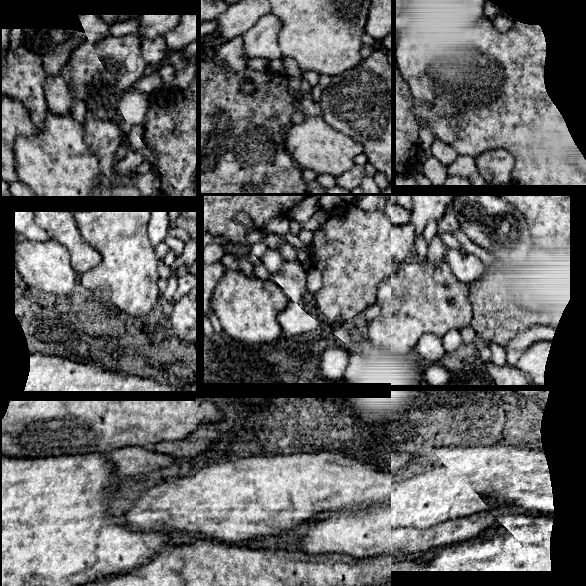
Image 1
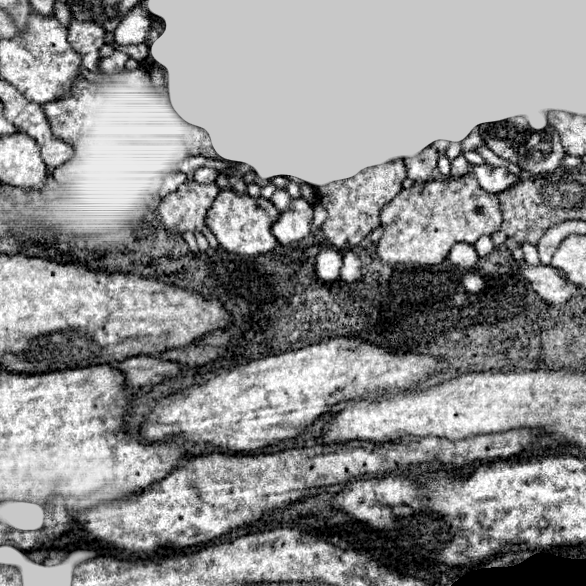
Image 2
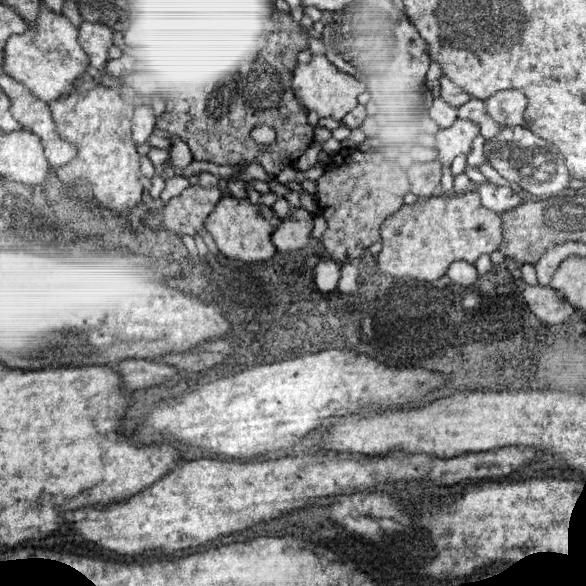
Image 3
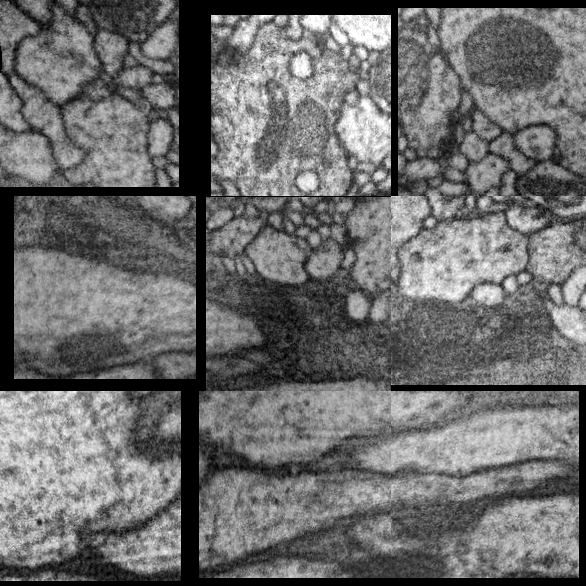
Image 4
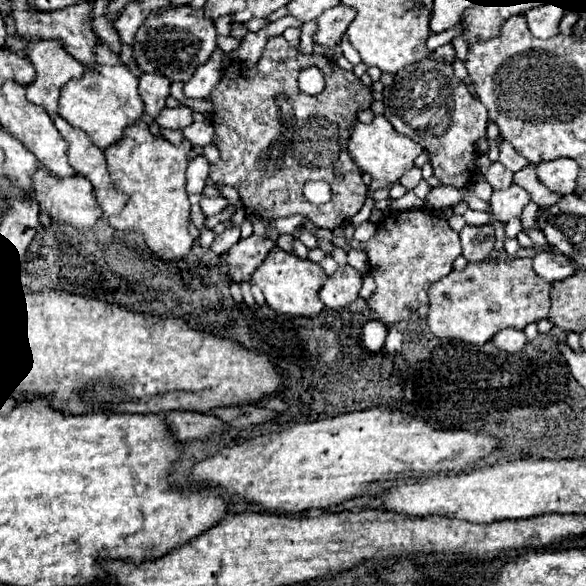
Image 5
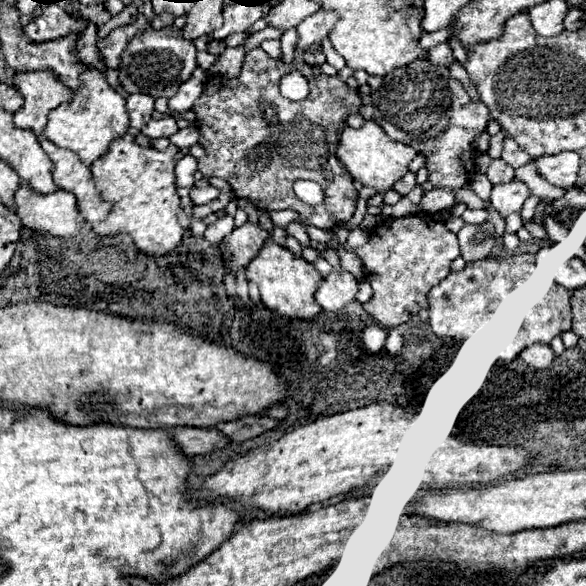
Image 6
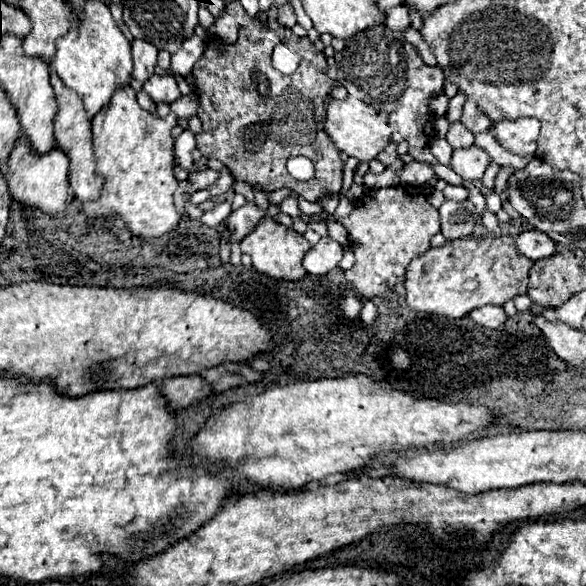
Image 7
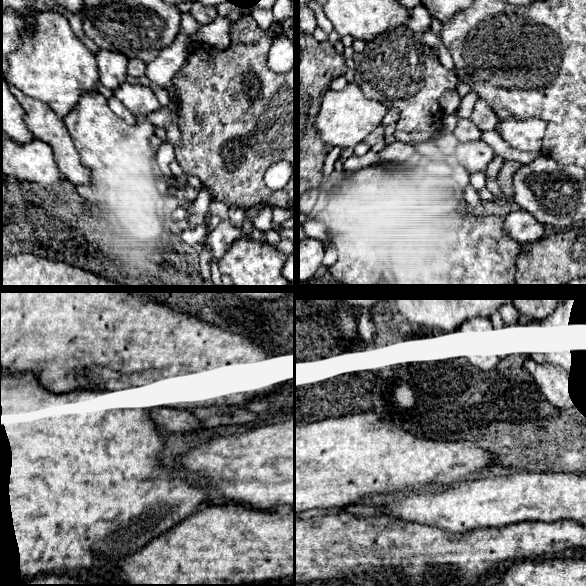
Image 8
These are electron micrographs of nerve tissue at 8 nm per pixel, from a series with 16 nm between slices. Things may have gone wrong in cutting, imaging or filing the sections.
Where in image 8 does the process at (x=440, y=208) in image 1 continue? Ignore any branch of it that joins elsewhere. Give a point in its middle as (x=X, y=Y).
(x=474, y=156)

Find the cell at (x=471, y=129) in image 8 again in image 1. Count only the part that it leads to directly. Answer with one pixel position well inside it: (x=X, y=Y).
(x=432, y=168)

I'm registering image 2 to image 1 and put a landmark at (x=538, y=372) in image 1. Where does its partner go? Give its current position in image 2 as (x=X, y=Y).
(x=572, y=269)

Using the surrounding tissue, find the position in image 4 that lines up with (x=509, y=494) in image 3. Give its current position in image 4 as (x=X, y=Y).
(x=532, y=508)

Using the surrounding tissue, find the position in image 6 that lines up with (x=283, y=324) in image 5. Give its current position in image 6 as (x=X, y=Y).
(x=280, y=328)

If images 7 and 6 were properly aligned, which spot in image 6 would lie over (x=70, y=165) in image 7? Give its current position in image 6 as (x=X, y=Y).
(x=76, y=198)

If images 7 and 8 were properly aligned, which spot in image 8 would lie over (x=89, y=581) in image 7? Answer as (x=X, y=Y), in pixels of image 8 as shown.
(x=81, y=576)

